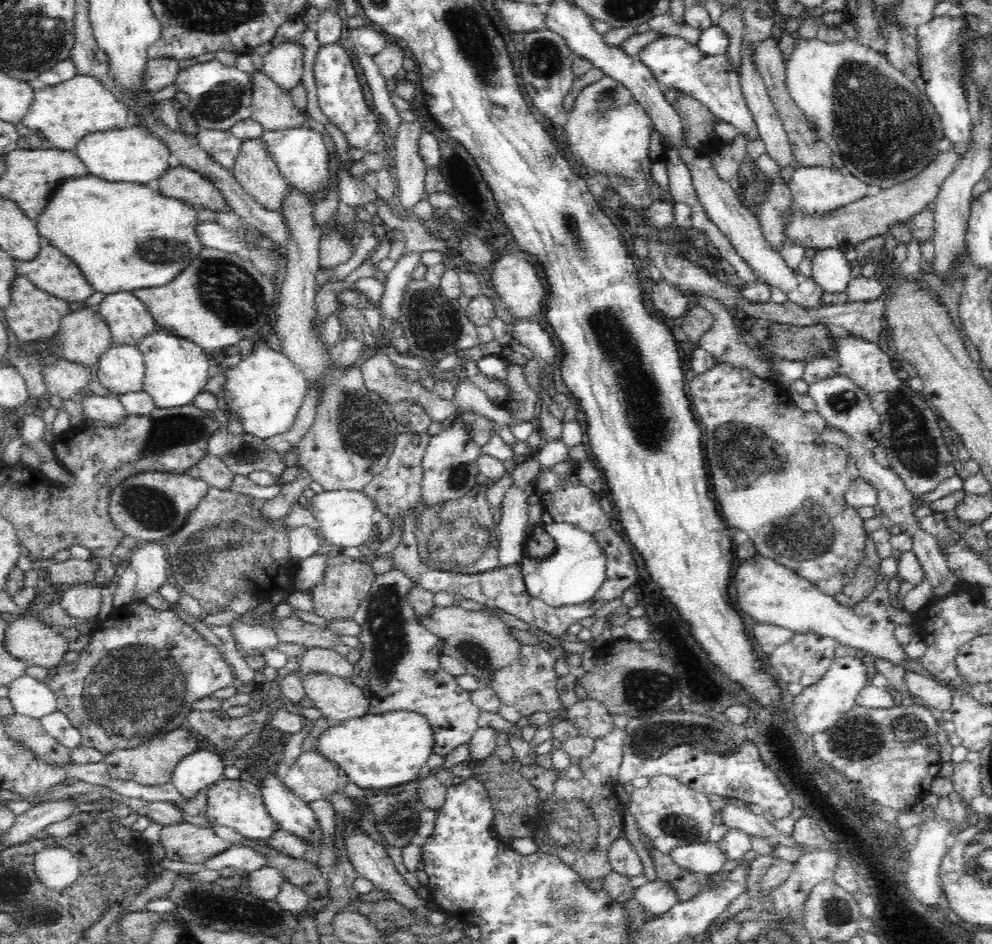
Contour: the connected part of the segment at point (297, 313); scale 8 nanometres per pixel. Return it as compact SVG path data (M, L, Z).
M290 188L288 189L288 194L286 194L286 200L284 202L282 202L282 210L280 210L279 214L282 215L282 218L284 218L284 221L286 221L286 225L288 225L288 239L290 239L290 242L288 242L288 246L285 246L283 249L286 252L286 273L288 274L284 274L284 284L282 284L282 290L280 290L280 306L278 306L277 309L277 321L276 321L276 326L275 326L275 331L276 331L276 335L278 338L280 338L280 344L282 344L282 352L284 352L284 355L286 355L292 362L294 362L294 364L302 371L302 373L304 373L304 377L306 377L306 380L308 382L307 384L307 388L314 388L314 389L318 389L318 406L315 407L315 419L314 422L312 423L312 426L306 431L306 434L297 442L296 444L296 448L295 448L295 452L298 453L298 456L296 456L296 459L298 459L298 465L300 467L304 467L305 470L310 471L310 475L312 476L313 482L317 482L318 484L322 485L322 488L324 491L334 491L334 490L342 490L342 489L346 489L346 490L354 490L354 491L362 491L364 487L366 487L372 479L374 479L376 476L378 476L378 474L381 474L381 472L384 470L384 468L386 468L387 462L390 460L390 455L392 454L392 451L394 450L394 438L395 435L397 435L399 432L397 431L397 424L396 424L396 419L394 418L394 413L392 412L391 409L391 405L389 403L387 403L379 394L376 394L374 392L370 392L365 385L360 367L359 367L359 363L354 364L352 366L346 366L346 367L340 367L336 365L336 362L333 362L332 358L328 358L328 350L324 350L324 348L322 348L322 340L324 340L324 335L323 338L320 338L320 334L318 334L318 332L312 332L312 330L310 330L310 322L312 322L312 316L314 316L314 296L317 292L317 288L315 287L315 277L316 277L316 272L318 272L318 270L320 270L320 260L319 260L319 250L320 250L320 242L321 242L321 231L319 230L319 228L317 228L316 222L315 222L315 211L317 210L317 208L315 208L315 204L313 204L313 194L300 194L298 192L298 189L294 189L294 188Z

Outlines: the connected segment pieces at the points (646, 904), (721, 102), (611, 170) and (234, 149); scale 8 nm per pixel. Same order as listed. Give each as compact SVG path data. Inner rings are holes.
M660 878L635 888L635 899L645 912L656 917L668 912L679 901L672 883Z
M660 36L639 51L638 59L659 80L665 88L675 88L685 92L707 106L715 118L733 124L736 132L746 135L747 144L753 144L760 138L754 117L741 91L740 75L732 69L732 63L726 53L704 56L698 45L692 44L680 36Z
M604 75L600 80L584 87L580 96L577 96L575 104L570 112L566 114L566 142L574 152L570 156L580 158L582 166L592 166L598 168L604 176L610 178L609 186L618 190L618 194L632 206L650 207L654 199L650 198L650 192L646 188L646 176L650 176L650 165L654 160L650 159L648 146L650 144L650 134L655 131L650 115L646 109L633 97L633 94L621 82L611 76Z
M203 129L197 134L197 139L214 162L233 170L237 154L241 150L241 140L231 130Z

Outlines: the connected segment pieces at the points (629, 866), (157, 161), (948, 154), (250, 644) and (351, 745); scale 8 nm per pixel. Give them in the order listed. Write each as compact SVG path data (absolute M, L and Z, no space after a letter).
M624 831L620 834L620 838L614 841L609 848L609 857L613 870L629 879L632 876L643 874L642 860L634 850L632 843L626 838Z
M134 125L123 129L86 134L73 149L88 173L110 182L131 182L153 185L170 168L168 146L146 129Z
M949 147L940 152L918 176L914 176L906 182L898 182L890 188L882 188L876 196L864 196L852 204L839 207L820 217L810 217L795 208L785 215L789 220L788 223L785 223L788 242L798 244L804 249L813 248L817 251L836 248L846 253L848 250L856 248L862 241L886 234L890 226L907 223L909 218L916 216L925 210L930 202L936 200L943 181L948 178L949 174L952 174L959 159L954 147Z
M239 621L232 622L229 630L232 632L236 648L243 658L256 651L276 650L283 645L272 627L250 625Z
M414 712L366 714L331 726L318 738L316 750L346 774L348 782L364 790L398 786L423 774L435 739L430 722Z

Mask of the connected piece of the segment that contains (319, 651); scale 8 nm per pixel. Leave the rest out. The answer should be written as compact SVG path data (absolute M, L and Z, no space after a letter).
M316 647L305 649L299 664L299 670L303 676L313 673L328 674L344 679L353 676L353 665L334 649Z

